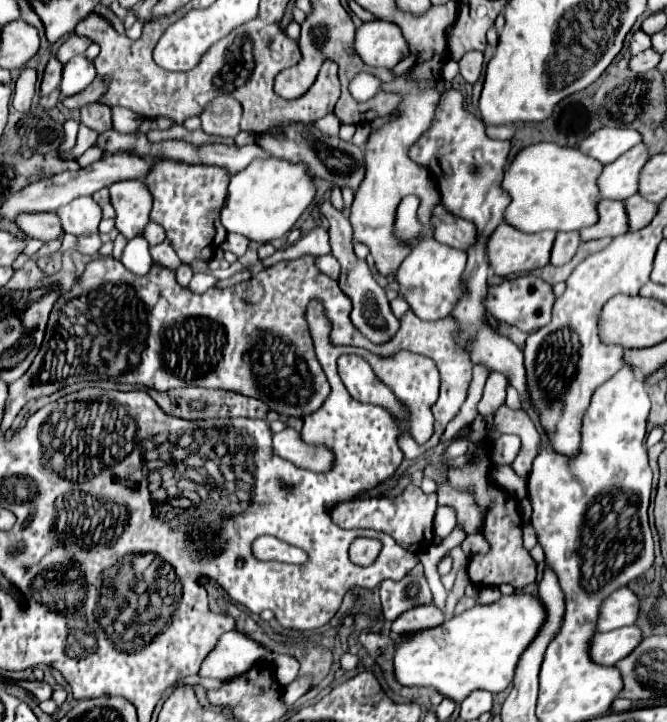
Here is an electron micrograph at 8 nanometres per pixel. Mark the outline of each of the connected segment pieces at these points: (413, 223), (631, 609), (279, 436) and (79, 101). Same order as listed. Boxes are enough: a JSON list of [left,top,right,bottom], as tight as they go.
[[397,197,425,241],[597,587,641,633],[273,427,335,473],[63,75,109,109]]

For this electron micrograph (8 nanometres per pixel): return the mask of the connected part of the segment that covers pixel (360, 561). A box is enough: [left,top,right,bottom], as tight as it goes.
[351,539,381,565]

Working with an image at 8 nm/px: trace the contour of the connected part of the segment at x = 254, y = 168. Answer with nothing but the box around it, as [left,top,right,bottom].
[221,157,315,243]

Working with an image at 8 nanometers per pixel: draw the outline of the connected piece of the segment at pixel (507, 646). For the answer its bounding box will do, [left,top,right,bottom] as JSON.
[395,593,547,703]

